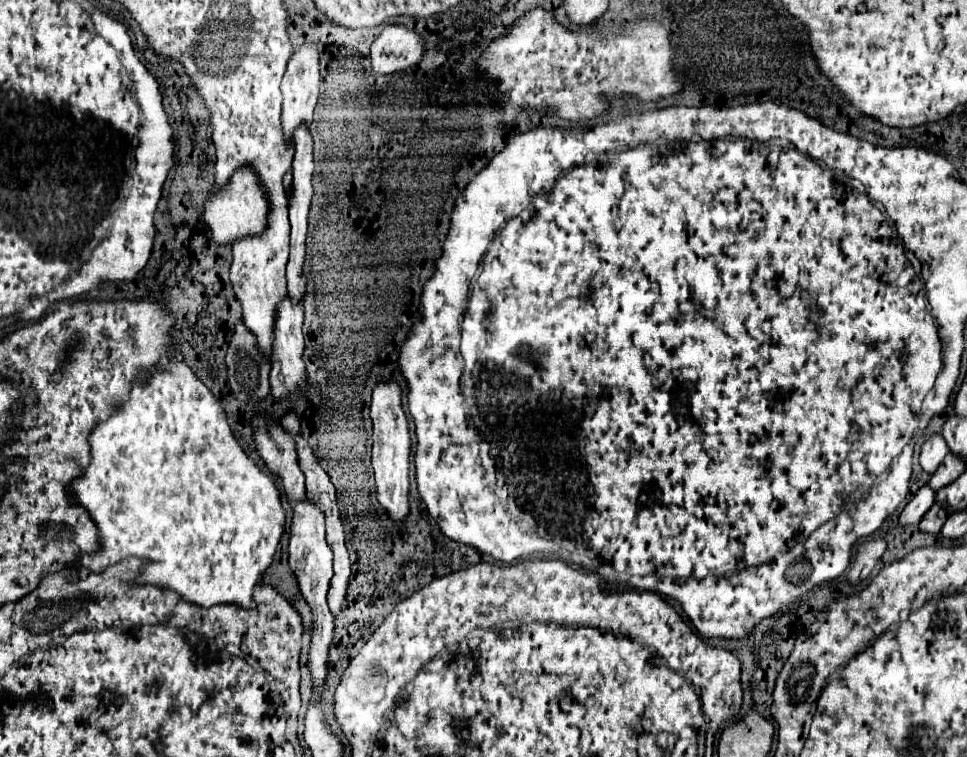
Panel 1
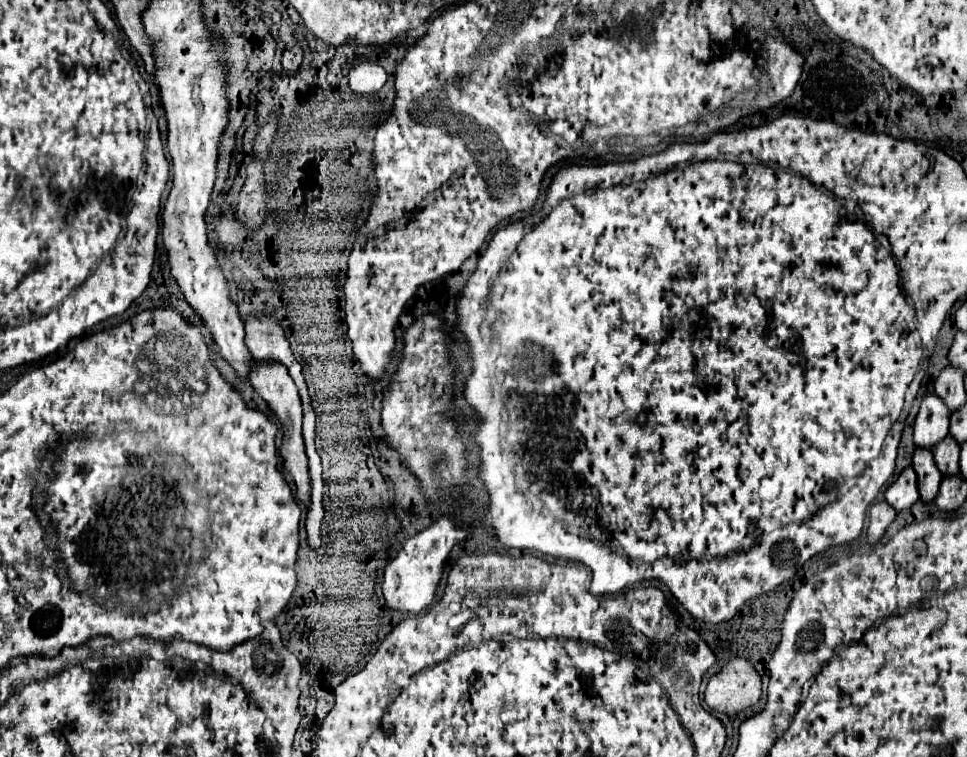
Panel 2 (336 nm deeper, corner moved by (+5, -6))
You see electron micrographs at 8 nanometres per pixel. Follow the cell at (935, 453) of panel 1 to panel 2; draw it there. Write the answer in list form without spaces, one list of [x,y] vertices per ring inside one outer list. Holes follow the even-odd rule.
[[[935,393],[927,395],[915,417],[915,447],[933,449],[949,433],[949,409],[937,399]]]

